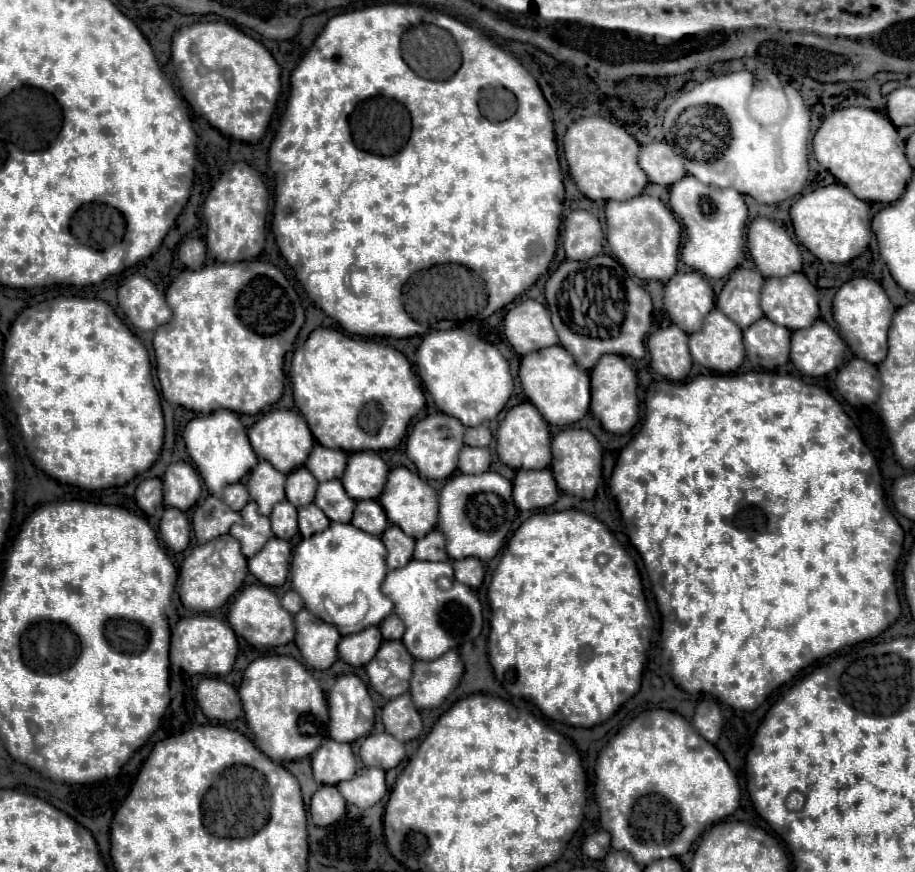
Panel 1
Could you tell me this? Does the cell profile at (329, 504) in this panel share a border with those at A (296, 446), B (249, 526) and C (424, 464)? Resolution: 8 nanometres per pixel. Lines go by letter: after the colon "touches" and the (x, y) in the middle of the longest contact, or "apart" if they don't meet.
A: apart
B: apart
C: apart

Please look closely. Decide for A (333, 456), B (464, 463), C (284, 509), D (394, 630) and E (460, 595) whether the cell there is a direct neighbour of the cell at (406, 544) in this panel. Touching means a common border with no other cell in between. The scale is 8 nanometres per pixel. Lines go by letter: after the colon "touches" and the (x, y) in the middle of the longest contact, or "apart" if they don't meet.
A: apart
B: apart
C: apart
D: apart
E: touches (400, 566)

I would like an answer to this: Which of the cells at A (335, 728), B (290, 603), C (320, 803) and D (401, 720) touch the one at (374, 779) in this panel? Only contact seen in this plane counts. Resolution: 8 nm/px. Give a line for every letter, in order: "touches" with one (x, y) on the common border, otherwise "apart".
A: apart
B: apart
C: touches (341, 795)
D: apart

